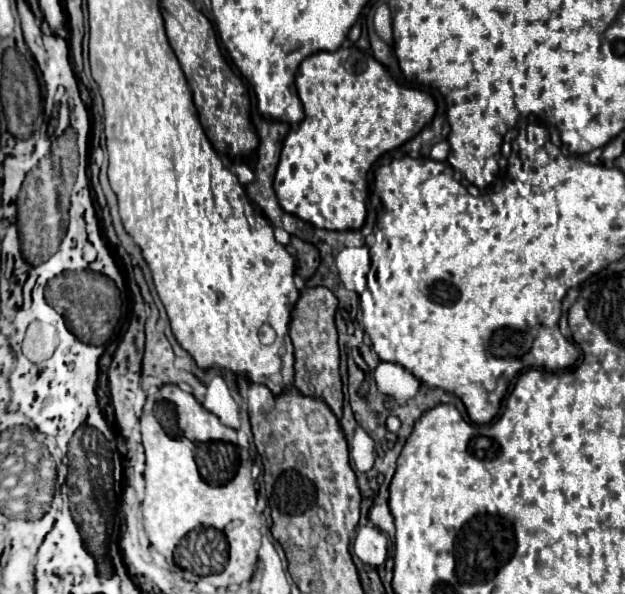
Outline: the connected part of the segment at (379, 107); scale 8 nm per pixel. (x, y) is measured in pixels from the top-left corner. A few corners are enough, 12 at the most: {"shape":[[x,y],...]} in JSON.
{"shape":[[356,47],[298,67],[284,211],[360,229],[372,163],[434,99]]}

